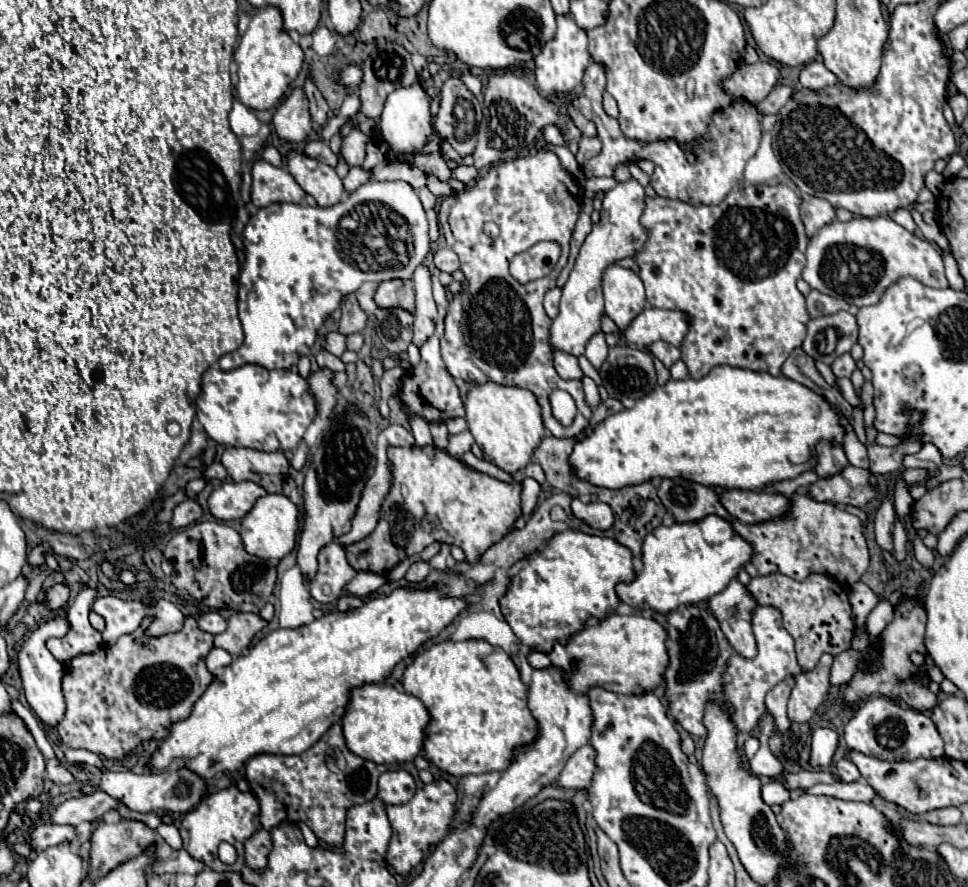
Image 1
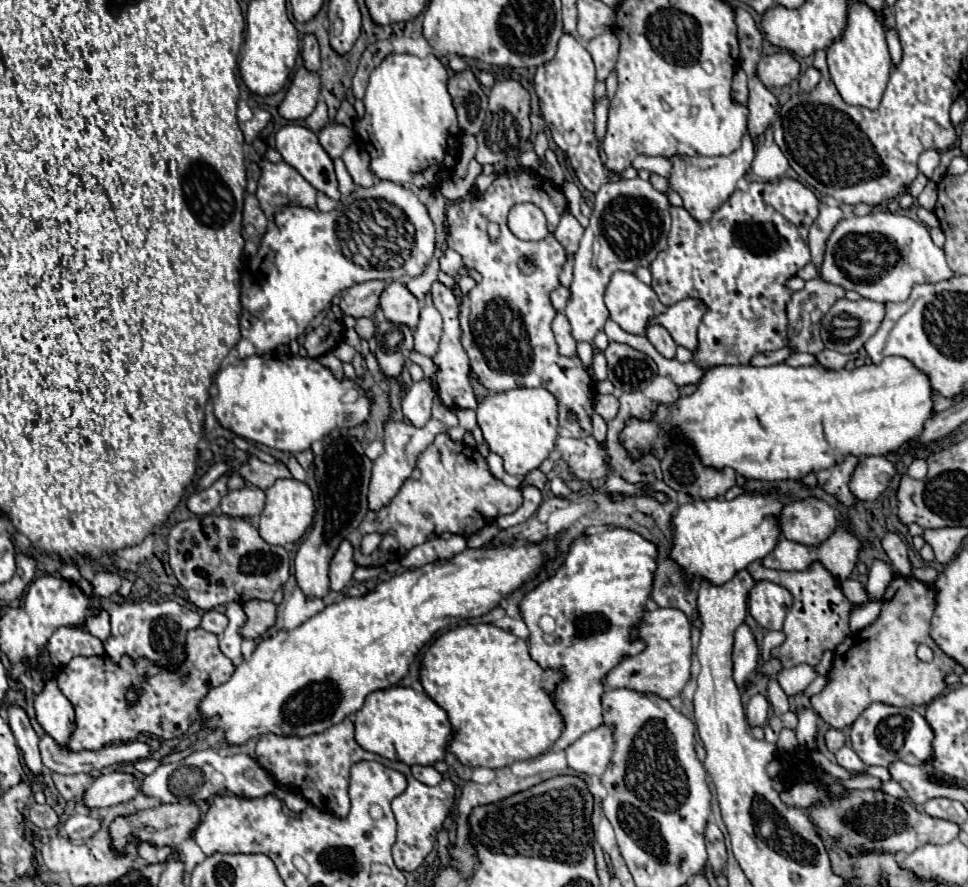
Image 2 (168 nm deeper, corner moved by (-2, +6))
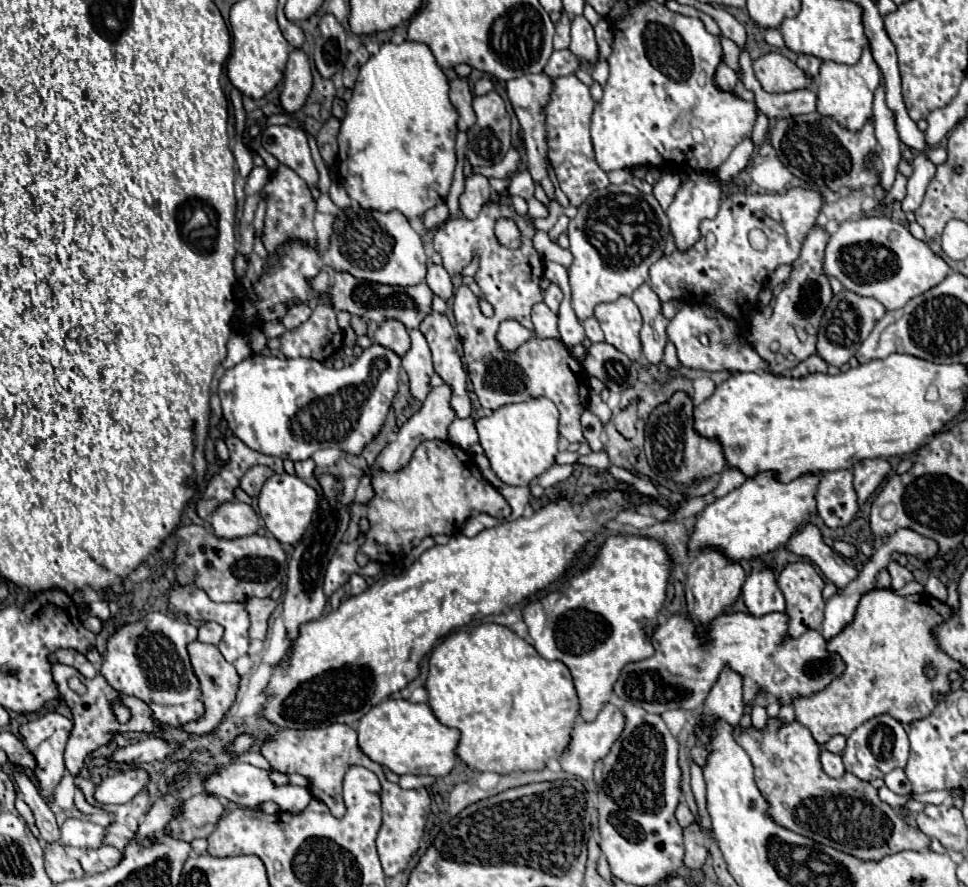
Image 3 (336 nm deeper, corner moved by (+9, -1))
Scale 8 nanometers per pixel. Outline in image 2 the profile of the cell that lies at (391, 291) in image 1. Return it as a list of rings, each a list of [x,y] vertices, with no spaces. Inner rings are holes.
[[[392,282],[386,286],[386,290],[380,296],[380,308],[388,322],[404,324],[412,332],[416,330],[420,308],[418,308],[418,300],[414,300],[414,296],[406,292],[404,282]]]

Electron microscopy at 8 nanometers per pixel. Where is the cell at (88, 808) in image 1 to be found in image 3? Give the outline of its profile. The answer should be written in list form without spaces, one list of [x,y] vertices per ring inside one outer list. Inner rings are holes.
[[[131,769],[103,779],[95,787],[95,801],[99,803],[127,803],[131,801],[145,785],[149,777],[143,769]]]

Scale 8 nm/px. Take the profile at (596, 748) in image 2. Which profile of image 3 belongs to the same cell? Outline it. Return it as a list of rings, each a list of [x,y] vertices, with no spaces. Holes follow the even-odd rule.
[[[607,703],[593,723],[579,721],[571,731],[571,741],[569,741],[567,749],[559,757],[559,763],[561,763],[563,771],[567,771],[571,775],[577,775],[581,779],[593,779],[595,763],[609,753],[611,745],[615,743],[615,739],[619,737],[623,727],[625,727],[625,717],[621,713],[621,707],[617,707],[615,703]]]

